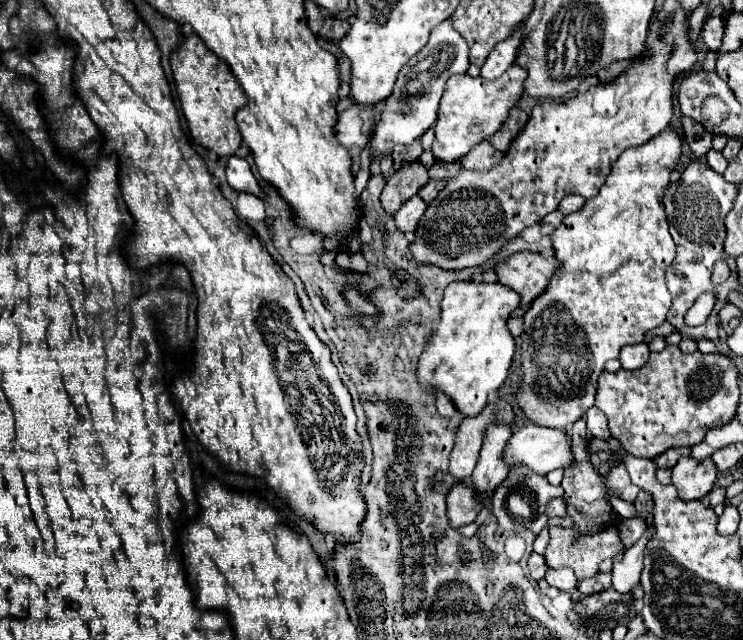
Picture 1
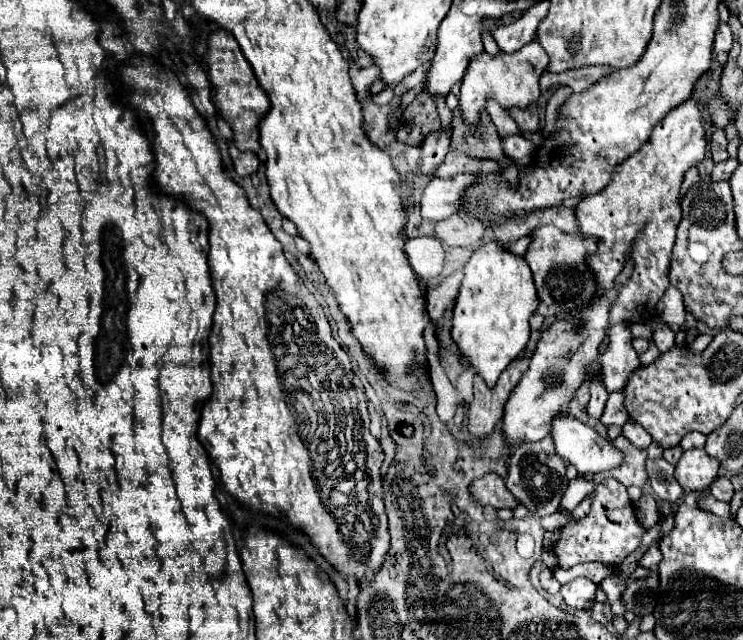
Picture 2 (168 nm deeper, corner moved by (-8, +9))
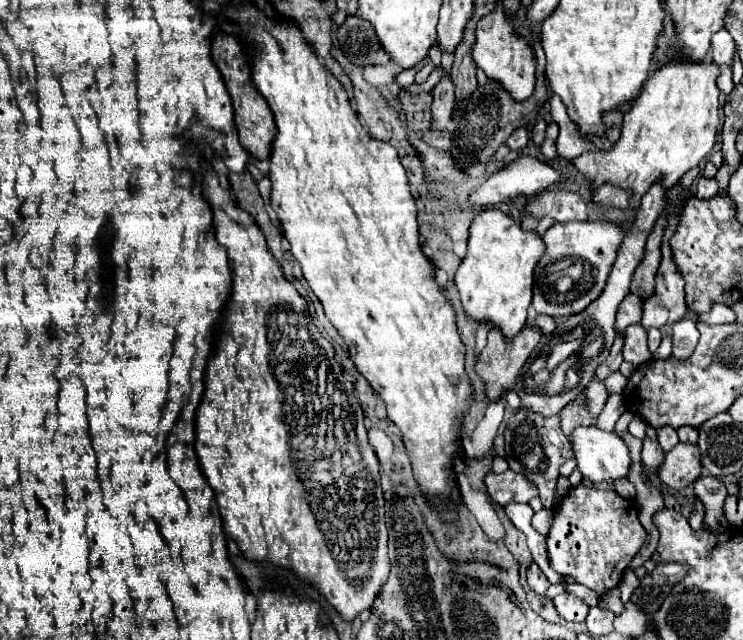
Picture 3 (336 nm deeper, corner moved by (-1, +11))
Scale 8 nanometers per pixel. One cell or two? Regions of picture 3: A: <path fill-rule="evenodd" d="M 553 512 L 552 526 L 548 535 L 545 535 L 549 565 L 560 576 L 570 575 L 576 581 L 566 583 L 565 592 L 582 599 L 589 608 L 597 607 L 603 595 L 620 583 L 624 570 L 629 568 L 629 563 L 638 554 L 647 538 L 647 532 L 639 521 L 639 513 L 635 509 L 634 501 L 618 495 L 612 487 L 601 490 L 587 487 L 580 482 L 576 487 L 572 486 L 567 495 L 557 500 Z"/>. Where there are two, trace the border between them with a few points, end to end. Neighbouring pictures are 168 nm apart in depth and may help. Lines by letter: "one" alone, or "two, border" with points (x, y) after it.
A: two, border (575, 583), (580, 582), (588, 586), (601, 597)

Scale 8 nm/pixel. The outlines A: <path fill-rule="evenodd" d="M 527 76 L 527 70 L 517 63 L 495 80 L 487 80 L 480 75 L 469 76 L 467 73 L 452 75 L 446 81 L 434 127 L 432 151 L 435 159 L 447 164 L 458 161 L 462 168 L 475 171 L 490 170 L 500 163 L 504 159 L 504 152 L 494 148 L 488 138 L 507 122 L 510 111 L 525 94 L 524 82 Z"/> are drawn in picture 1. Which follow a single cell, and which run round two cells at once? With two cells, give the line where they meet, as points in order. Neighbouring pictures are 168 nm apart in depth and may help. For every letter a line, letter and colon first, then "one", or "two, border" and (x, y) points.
A: two, border (487, 139), (483, 139), (473, 146), (458, 161)

